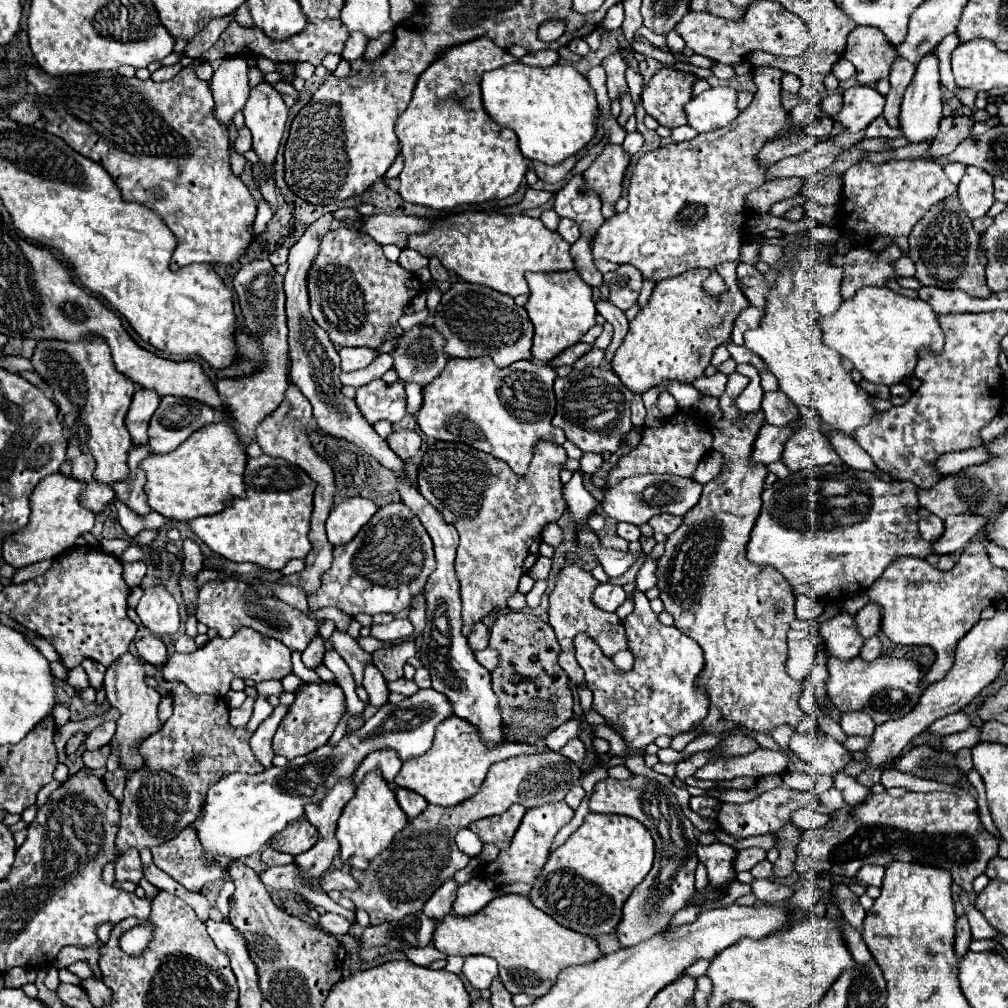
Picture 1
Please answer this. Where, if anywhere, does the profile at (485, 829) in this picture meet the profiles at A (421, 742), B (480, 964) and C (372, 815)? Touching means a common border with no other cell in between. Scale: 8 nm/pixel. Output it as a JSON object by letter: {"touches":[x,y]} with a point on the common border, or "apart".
{"A":"apart","B":"apart","C":"apart"}

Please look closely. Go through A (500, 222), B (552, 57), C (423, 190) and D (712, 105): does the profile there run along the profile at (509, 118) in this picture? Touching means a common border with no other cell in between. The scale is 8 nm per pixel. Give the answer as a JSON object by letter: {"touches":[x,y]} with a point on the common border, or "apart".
{"A":"apart","B":{"touches":[537,66]},"C":{"touches":[489,114]},"D":"apart"}

